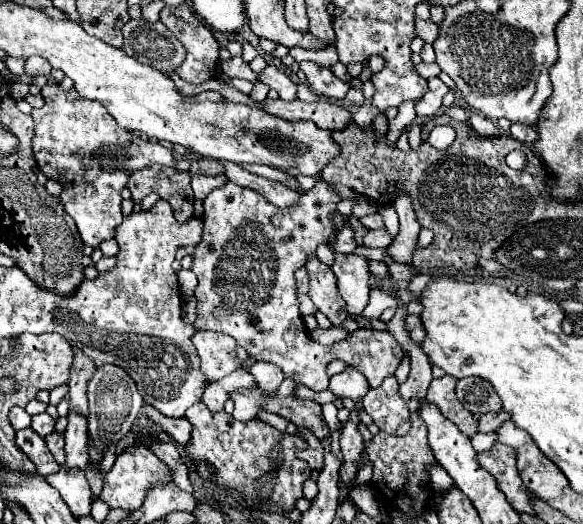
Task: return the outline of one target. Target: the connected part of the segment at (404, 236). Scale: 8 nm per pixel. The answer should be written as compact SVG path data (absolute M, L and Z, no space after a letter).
M400 194L400 198L396 198L396 202L394 202L394 208L396 208L398 218L400 218L400 232L396 236L396 242L390 244L388 254L394 262L410 266L412 264L412 254L414 254L416 244L418 244L420 224L416 222L416 214L412 210L412 204L410 204L408 196Z

